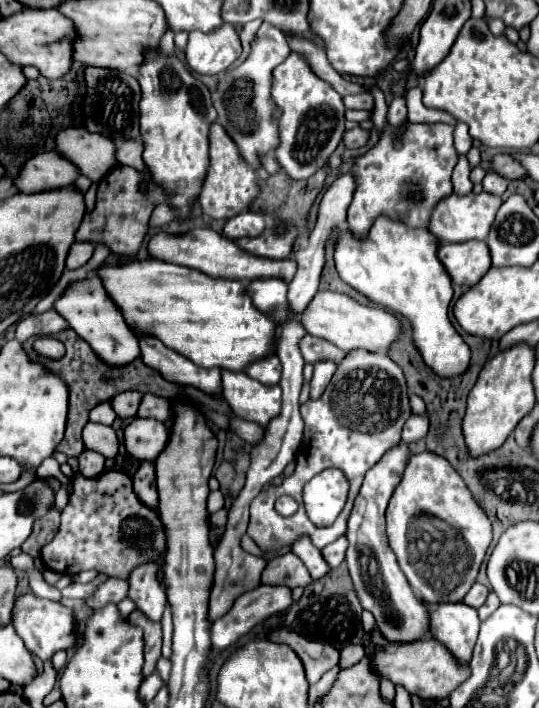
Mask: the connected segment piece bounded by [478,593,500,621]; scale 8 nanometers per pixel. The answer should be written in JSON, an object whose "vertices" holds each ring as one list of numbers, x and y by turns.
{"vertices":[[490,593,488,595,488,599,486,599,486,603,478,609,478,617,484,621,484,619,488,619,496,609,498,609,498,605,500,605,500,599,496,597,496,593]]}

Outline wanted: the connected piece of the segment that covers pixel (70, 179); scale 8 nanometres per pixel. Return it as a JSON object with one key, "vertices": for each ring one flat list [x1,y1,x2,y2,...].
{"vertices":[[44,151,28,159,16,177,16,187,24,193,52,191,74,185,80,171,58,151]]}

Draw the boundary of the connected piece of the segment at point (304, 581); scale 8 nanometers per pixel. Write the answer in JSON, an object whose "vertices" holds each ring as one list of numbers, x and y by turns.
{"vertices":[[286,553,272,561,268,561,266,569,262,571,262,583,264,585,284,585,284,587,306,587,312,583,312,577,306,569,306,565,294,555]]}

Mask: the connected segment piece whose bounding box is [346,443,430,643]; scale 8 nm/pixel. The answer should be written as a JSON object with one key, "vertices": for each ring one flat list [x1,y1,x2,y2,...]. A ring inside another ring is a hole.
{"vertices":[[396,445,396,449,390,449,384,455,384,461,380,465,374,465,362,483,362,489,354,501,354,509,348,519,348,551,346,551,346,563,350,577,354,581,354,589,360,597,360,605,370,611,376,619,376,627,380,629,382,637,390,643,412,643,418,639,428,639,428,611,422,605,422,601,414,595,412,587,408,585,404,573,398,567,396,555,392,553,388,539,386,539,386,507,390,501,390,495,394,487,400,481,400,473,404,471,404,465,408,461,410,453,406,445]]}

